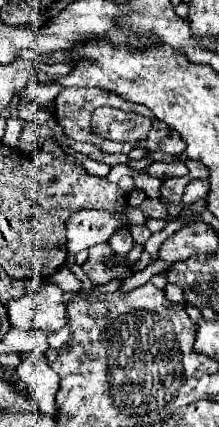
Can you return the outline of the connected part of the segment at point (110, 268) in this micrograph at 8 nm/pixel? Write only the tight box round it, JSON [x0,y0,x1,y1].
[81,242,131,284]

